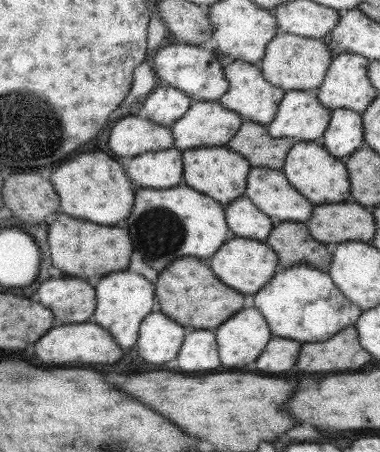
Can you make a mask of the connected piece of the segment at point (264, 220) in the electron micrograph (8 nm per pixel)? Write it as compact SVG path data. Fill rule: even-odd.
M238 197L224 208L226 224L231 236L265 242L274 225L263 212L260 212L246 197Z

